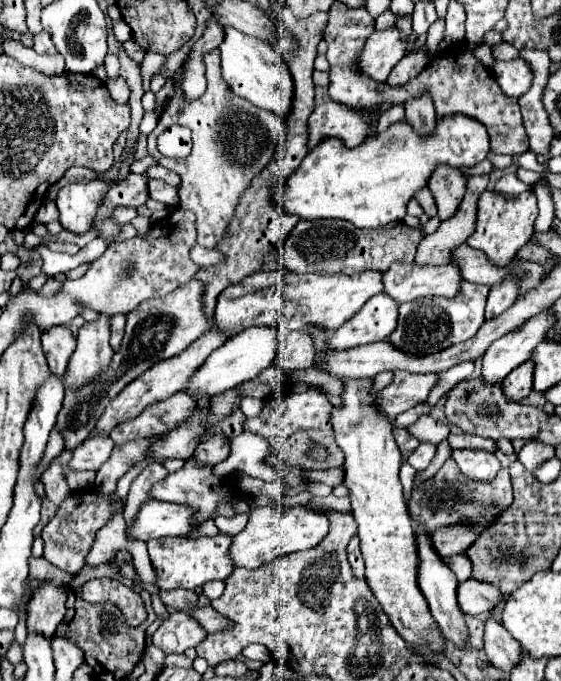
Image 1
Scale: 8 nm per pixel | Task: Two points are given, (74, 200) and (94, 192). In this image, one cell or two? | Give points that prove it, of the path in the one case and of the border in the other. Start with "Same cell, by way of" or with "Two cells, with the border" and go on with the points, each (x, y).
Same cell, by way of (84, 196)

